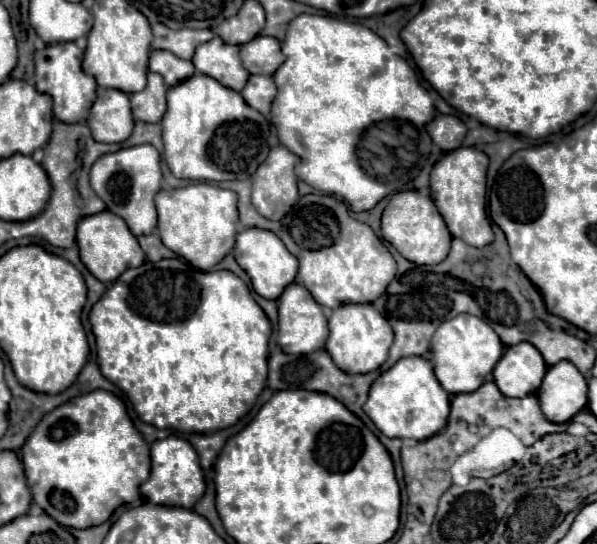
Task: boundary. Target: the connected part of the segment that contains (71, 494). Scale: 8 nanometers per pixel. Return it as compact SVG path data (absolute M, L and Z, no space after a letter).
M94 390L54 408L38 422L22 446L22 464L32 498L48 516L68 528L92 528L104 524L118 506L140 498L140 484L150 476L148 448L134 428L126 404L112 392Z

